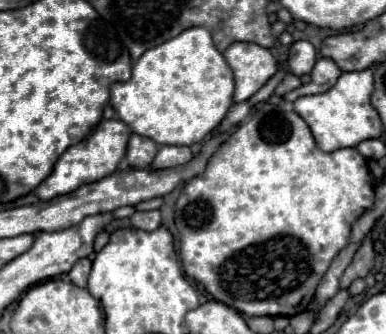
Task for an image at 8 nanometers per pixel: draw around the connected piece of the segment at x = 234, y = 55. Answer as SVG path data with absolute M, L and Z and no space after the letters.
M233 42L223 56L235 74L235 102L249 100L277 72L271 52L253 42Z

